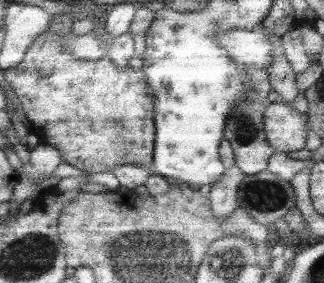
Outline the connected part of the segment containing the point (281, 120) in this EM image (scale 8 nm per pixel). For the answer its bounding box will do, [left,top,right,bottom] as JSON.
[263,103,307,153]

